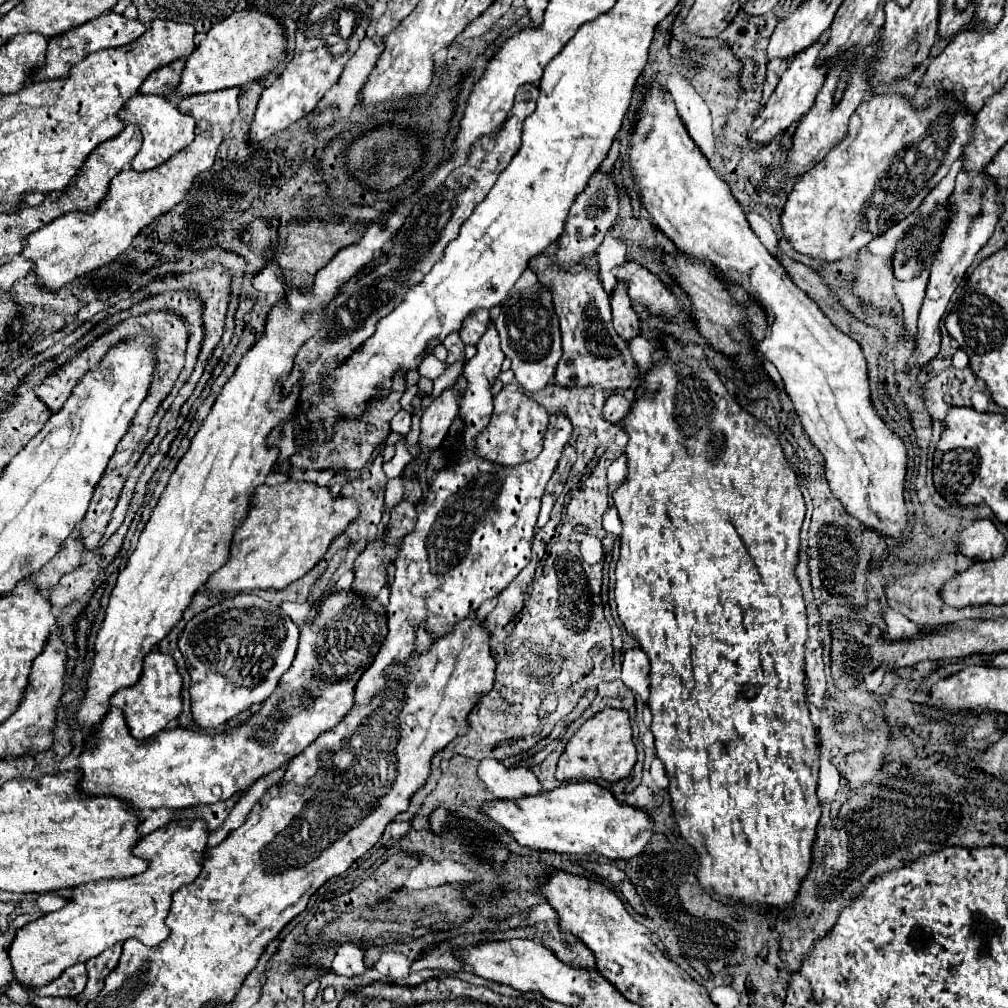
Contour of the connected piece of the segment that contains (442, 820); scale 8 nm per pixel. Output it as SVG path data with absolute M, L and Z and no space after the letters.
M434 808L430 824L432 824L432 832L440 832L440 828L444 828L444 824L448 824L448 812L444 812L444 808Z

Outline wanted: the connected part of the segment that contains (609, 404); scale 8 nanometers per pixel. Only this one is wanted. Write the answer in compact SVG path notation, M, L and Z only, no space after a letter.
M612 394L606 402L604 402L604 408L602 408L602 416L604 420L612 422L612 424L618 424L630 410L630 402L620 396L620 394Z

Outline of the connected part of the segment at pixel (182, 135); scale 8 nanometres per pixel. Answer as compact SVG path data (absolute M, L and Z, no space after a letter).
M138 94L138 96L134 96L126 102L126 106L118 112L118 116L124 124L136 124L142 130L142 136L144 136L142 148L136 154L136 158L132 160L132 168L136 172L154 170L156 166L170 160L176 152L184 150L194 140L194 118L182 114L176 106L176 102L160 98L160 96Z

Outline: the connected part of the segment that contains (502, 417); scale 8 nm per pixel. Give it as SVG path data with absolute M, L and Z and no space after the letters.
M512 382L496 394L494 414L490 418L490 424L474 440L474 452L478 458L484 458L494 464L502 464L502 466L514 466L520 462L528 462L542 452L544 432L548 428L550 414L546 412L546 408L536 404L520 390L522 388L516 382Z

